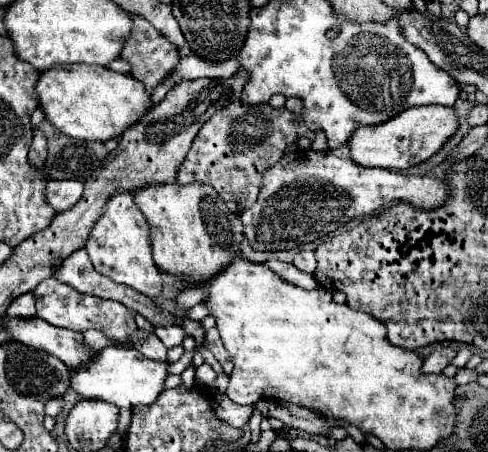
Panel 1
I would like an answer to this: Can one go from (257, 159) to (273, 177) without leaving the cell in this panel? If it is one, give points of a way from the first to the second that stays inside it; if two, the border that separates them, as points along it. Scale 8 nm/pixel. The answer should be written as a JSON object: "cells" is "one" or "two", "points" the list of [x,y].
{"cells":"two","points":[[240,215],[244,210],[248,211],[248,208],[251,208],[256,203],[265,170],[279,162],[286,153]]}

